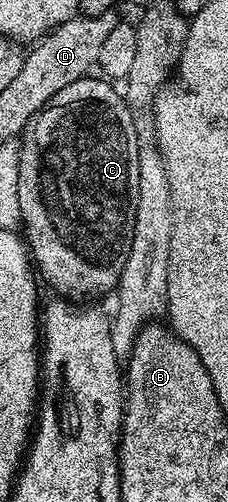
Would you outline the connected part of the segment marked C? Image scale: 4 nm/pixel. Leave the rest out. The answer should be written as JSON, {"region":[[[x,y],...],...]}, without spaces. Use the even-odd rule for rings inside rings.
{"region":[[[88,75],[69,83],[69,87],[61,87],[57,95],[44,109],[38,109],[27,120],[27,126],[18,138],[19,146],[19,174],[17,175],[17,203],[19,204],[19,219],[22,232],[25,234],[26,244],[29,246],[30,256],[33,258],[34,268],[38,276],[43,277],[65,296],[79,297],[82,293],[107,293],[116,288],[119,276],[125,267],[125,259],[129,259],[129,247],[133,243],[133,227],[135,226],[135,208],[137,207],[137,139],[139,133],[135,130],[136,114],[127,104],[124,94],[115,89],[110,80],[99,75]]]}

